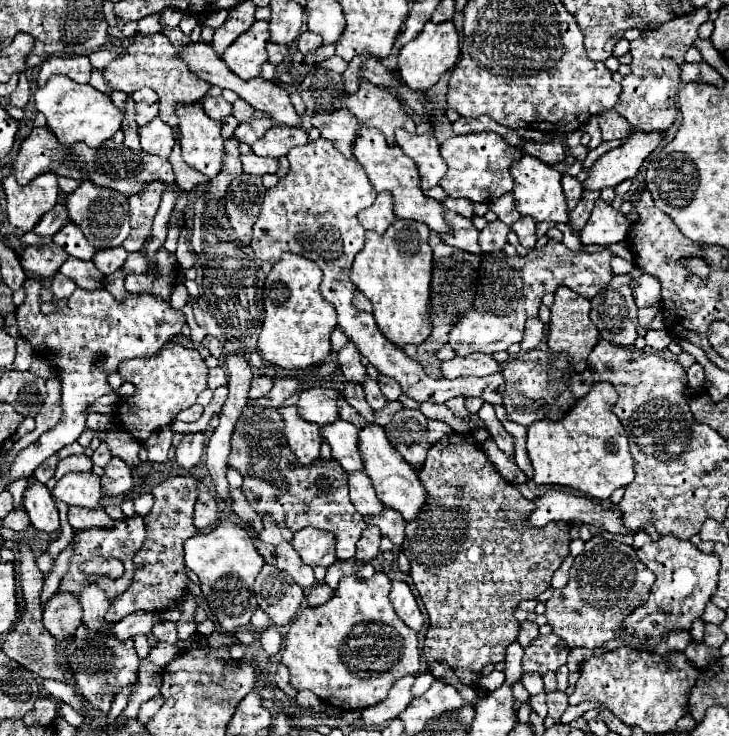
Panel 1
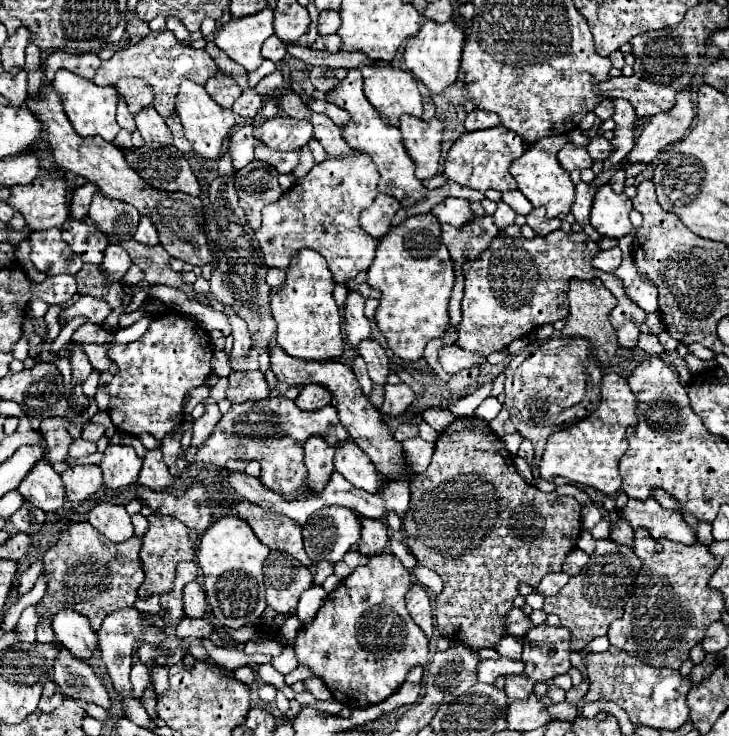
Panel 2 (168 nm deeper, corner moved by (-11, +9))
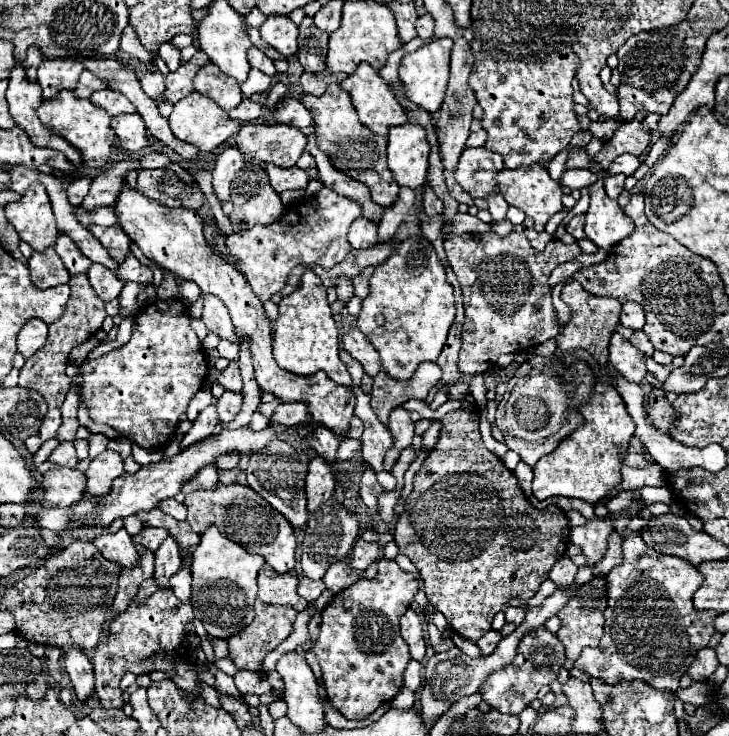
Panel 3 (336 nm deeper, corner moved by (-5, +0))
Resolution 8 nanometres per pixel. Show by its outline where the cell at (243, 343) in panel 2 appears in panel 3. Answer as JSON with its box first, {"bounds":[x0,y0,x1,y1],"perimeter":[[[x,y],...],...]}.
{"bounds":[202,295,234,341],"perimeter":[[[204,295],[204,313],[202,313],[202,321],[204,325],[214,331],[216,335],[220,335],[226,341],[234,339],[234,327],[228,315],[226,305],[222,305],[222,301],[214,295]]]}

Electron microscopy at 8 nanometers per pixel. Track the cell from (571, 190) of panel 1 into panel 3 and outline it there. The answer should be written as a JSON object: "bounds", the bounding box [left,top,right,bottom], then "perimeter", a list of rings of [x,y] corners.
{"bounds":[566,215,586,239],"perimeter":[[[584,215],[572,217],[572,219],[568,221],[568,225],[566,225],[566,231],[568,231],[570,235],[574,235],[576,239],[584,239],[584,237],[586,237],[586,235],[584,235]]]}

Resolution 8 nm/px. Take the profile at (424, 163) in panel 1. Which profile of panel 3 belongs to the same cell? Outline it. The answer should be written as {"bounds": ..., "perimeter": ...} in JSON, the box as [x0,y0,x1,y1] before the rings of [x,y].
{"bounds":[388,123,430,189],"perimeter":[[[404,123],[396,125],[388,133],[388,169],[394,175],[394,181],[398,185],[418,189],[426,181],[426,169],[428,169],[428,153],[430,145],[426,141],[426,131],[416,123]]]}

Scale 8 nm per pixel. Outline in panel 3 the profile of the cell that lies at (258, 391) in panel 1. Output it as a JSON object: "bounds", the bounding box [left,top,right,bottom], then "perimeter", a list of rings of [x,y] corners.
{"bounds":[218,391,242,421],"perimeter":[[[224,391],[224,395],[218,399],[218,415],[220,421],[232,421],[236,417],[236,413],[240,411],[242,405],[242,395],[240,393],[232,393],[232,391]]]}

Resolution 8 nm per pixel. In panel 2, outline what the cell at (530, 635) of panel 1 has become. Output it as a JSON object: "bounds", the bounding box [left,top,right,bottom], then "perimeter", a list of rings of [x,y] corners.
{"bounds":[508,608,534,636],"perimeter":[[[514,608],[508,614],[508,634],[512,634],[512,636],[526,636],[528,630],[534,626],[528,618],[530,616],[526,616],[520,608]]]}

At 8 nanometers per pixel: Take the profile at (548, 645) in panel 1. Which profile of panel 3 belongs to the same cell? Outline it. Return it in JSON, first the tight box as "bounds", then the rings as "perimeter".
{"bounds":[478,625,564,715],"perimeter":[[[544,625],[536,627],[518,641],[516,657],[510,665],[506,665],[508,669],[504,667],[502,671],[490,673],[488,679],[480,685],[478,693],[482,695],[482,701],[486,701],[492,709],[498,709],[500,713],[518,715],[528,703],[536,699],[540,687],[550,685],[558,677],[558,671],[564,667],[564,661],[564,645],[558,641],[556,633],[550,633]]]}

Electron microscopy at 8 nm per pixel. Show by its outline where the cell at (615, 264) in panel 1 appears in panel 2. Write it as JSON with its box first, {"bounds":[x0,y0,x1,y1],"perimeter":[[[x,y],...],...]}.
{"bounds":[594,246,622,274],"perimeter":[[[616,246],[616,248],[610,248],[610,250],[602,250],[600,256],[596,256],[594,268],[614,274],[616,268],[620,266],[620,262],[622,262],[622,250]]]}

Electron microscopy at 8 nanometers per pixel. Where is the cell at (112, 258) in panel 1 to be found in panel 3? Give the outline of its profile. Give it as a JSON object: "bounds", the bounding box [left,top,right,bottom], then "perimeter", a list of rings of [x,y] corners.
{"bounds":[88,263,124,301],"perimeter":[[[98,263],[90,265],[88,281],[102,301],[116,299],[120,295],[122,287],[124,287],[122,281],[118,281],[118,277],[114,277],[114,271],[110,271],[110,269],[106,269],[104,265],[98,265]]]}

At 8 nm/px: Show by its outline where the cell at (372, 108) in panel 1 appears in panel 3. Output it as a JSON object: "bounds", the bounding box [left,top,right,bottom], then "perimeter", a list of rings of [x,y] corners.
{"bounds":[340,63,408,135],"perimeter":[[[360,63],[358,69],[348,75],[342,83],[340,83],[340,89],[344,89],[348,95],[350,95],[350,101],[360,117],[360,121],[374,133],[378,135],[388,135],[388,129],[392,125],[402,125],[408,121],[402,105],[398,103],[398,99],[394,97],[394,93],[388,89],[388,85],[384,83],[384,79],[380,77],[378,71],[374,71],[370,65],[366,63]]]}

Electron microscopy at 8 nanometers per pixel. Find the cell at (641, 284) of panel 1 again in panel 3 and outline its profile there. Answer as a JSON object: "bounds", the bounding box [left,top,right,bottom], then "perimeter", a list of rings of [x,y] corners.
{"bounds":[620,301,644,329],"perimeter":[[[626,301],[622,305],[620,323],[624,327],[630,327],[630,329],[642,329],[644,327],[644,311],[642,311],[642,307],[634,305],[634,301]]]}

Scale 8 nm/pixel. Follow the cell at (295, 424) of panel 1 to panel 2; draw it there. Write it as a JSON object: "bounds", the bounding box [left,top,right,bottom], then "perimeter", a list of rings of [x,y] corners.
{"bounds":[304,436,334,492],"perimeter":[[[310,436],[304,444],[304,462],[308,468],[306,484],[320,492],[334,470],[334,448],[322,436]]]}

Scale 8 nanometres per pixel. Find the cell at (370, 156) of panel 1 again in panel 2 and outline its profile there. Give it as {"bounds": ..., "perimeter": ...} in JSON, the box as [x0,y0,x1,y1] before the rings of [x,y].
{"bounds":[328,68,428,208],"perimeter":[[[358,68],[348,70],[348,76],[344,78],[344,82],[340,82],[336,86],[336,90],[332,90],[328,94],[328,100],[350,112],[352,120],[350,120],[348,128],[344,128],[342,136],[352,148],[356,148],[360,152],[368,152],[372,156],[372,160],[376,162],[378,172],[380,172],[378,190],[382,194],[394,196],[402,204],[402,208],[412,208],[418,202],[422,202],[426,198],[428,190],[422,186],[422,180],[418,180],[414,174],[416,162],[412,162],[410,154],[404,148],[400,128],[388,124],[388,120],[384,120],[384,116],[378,114],[378,110],[366,100],[364,92],[362,92],[362,72]]]}

